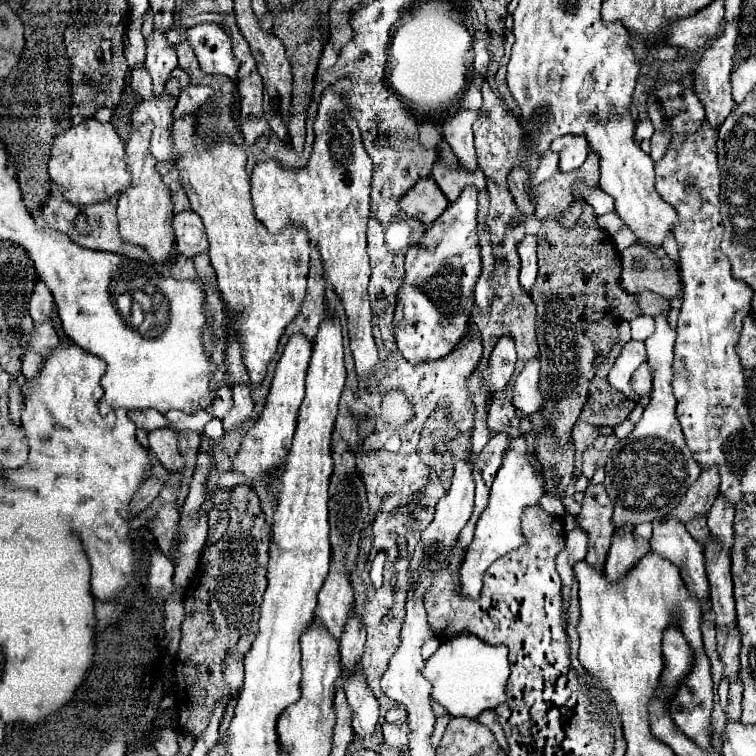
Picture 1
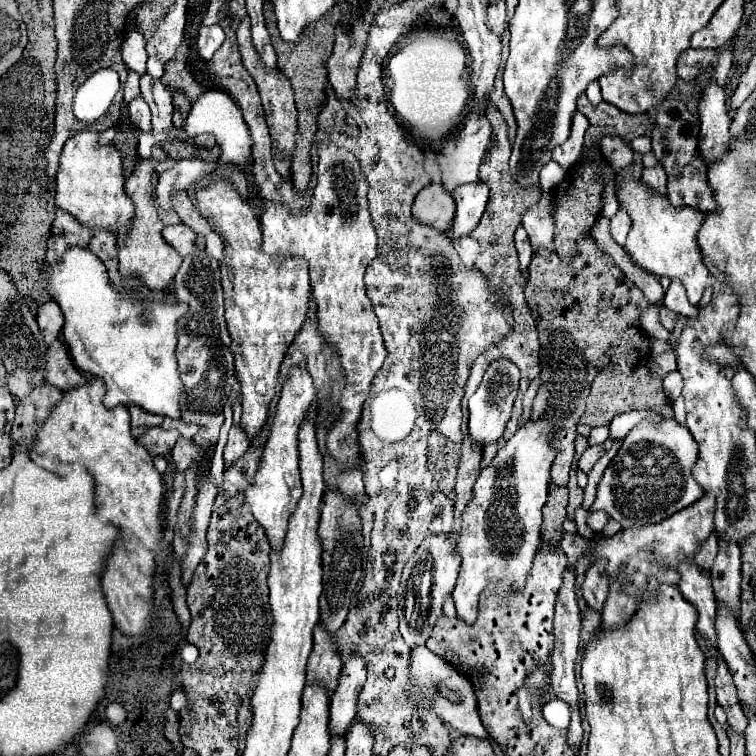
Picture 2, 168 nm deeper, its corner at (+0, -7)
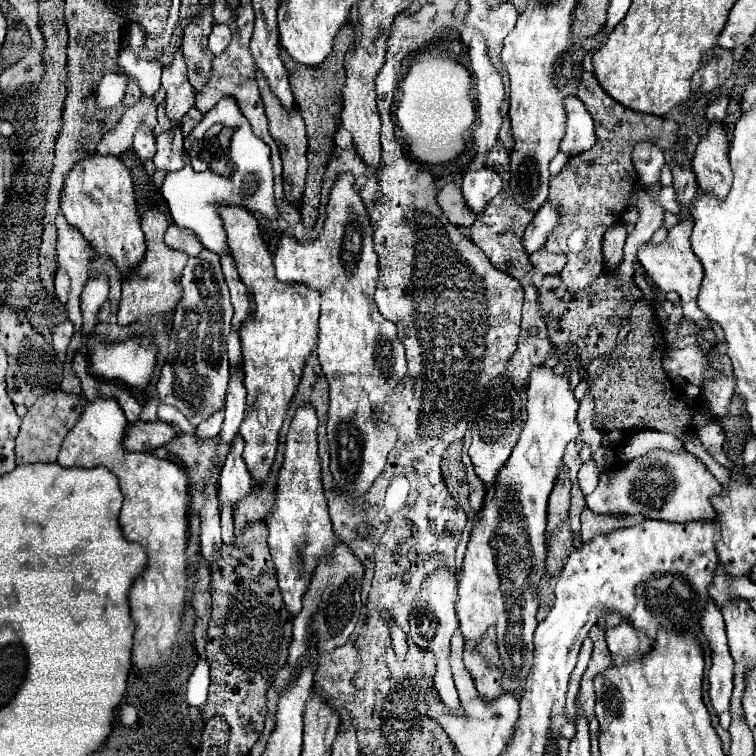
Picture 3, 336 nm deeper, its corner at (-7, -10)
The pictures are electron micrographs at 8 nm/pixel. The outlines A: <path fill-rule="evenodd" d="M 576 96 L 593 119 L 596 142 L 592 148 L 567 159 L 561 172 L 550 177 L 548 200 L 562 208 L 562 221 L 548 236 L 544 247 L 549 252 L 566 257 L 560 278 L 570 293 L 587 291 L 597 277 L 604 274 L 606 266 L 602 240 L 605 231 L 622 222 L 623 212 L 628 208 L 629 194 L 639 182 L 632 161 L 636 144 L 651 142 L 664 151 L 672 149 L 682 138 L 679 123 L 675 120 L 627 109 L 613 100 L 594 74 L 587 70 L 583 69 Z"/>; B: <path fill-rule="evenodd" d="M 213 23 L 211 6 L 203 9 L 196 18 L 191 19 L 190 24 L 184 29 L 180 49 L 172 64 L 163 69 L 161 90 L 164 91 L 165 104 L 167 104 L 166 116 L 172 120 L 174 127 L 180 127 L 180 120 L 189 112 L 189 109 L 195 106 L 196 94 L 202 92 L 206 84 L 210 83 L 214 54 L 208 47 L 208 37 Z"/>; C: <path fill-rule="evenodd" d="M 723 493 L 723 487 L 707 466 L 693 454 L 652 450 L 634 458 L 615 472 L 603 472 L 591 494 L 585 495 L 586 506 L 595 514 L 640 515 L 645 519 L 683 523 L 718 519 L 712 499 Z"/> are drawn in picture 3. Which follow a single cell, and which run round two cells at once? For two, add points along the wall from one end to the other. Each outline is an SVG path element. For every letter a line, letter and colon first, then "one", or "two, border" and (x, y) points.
A: one
B: two, border (181, 49), (187, 81), (196, 93)
C: one

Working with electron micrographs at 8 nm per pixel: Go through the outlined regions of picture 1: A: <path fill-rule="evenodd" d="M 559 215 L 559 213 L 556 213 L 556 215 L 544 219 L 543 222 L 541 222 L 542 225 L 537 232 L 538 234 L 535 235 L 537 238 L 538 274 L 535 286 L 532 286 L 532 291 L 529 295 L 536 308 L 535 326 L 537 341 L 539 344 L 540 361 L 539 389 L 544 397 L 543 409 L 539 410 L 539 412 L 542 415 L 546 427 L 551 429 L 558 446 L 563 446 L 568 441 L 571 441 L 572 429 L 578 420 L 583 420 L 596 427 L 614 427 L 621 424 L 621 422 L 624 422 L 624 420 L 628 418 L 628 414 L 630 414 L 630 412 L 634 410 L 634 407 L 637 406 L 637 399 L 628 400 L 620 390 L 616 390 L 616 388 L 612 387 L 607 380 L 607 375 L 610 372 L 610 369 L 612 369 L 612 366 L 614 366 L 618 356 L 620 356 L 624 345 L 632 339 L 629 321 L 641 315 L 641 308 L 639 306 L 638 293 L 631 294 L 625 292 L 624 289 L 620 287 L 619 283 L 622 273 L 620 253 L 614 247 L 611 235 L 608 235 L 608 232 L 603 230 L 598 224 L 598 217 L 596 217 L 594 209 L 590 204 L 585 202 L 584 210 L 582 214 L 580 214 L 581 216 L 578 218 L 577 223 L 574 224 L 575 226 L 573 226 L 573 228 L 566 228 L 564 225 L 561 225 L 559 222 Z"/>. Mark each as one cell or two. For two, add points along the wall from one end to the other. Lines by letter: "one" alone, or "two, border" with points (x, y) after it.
A: two, border (628, 321), (618, 326), (617, 341), (595, 370), (579, 419)

